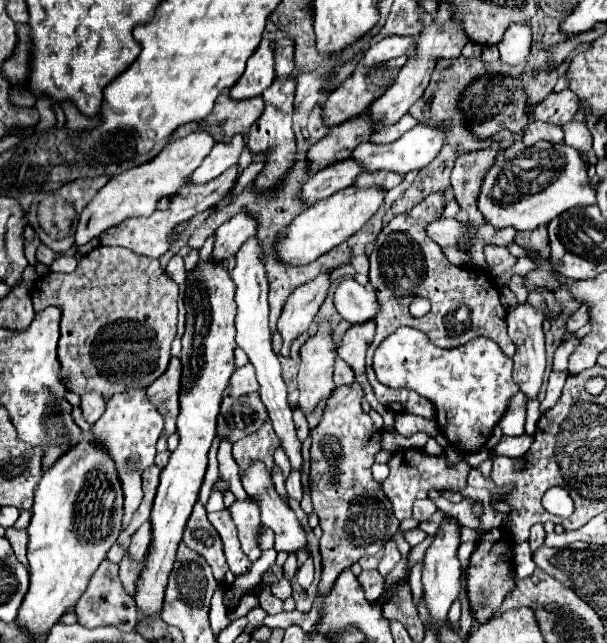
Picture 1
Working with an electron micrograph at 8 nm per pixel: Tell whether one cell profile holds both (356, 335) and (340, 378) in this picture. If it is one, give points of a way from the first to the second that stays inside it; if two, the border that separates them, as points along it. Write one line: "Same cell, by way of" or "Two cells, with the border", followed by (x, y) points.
Two cells, with the border (336, 354), (343, 358), (344, 363), (347, 363), (348, 367), (352, 368), (352, 371), (354, 372), (355, 381)

